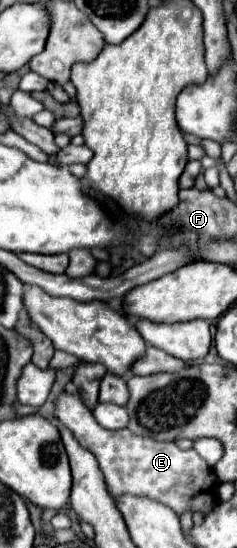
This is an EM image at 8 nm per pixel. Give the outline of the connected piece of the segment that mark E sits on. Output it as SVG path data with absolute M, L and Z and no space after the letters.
M60 392L54 400L54 416L74 434L80 446L96 456L108 490L114 498L120 494L154 498L170 506L176 514L182 514L184 510L202 510L204 514L208 514L214 508L220 482L214 470L198 456L196 450L180 450L176 442L158 442L152 438L136 436L128 428L102 428L96 422L94 414L82 404L78 394Z

